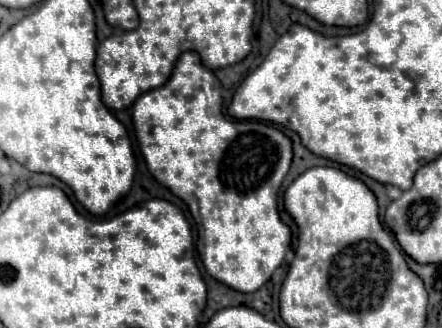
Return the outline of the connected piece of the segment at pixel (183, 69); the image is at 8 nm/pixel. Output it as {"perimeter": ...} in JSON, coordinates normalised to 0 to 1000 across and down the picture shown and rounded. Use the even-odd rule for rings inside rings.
{"perimeter":[[[423,155],[400,180],[391,229],[419,229],[405,271],[396,271],[396,241],[387,241],[378,259],[324,284],[305,308],[296,357],[310,436],[342,534],[428,631],[446,680],[446,771],[464,826],[541,893],[572,893],[613,851],[658,747],[658,698],[636,674],[627,643],[627,588],[663,479],[658,430],[609,375],[505,369],[500,259],[491,235],[455,198],[441,155]]]}

